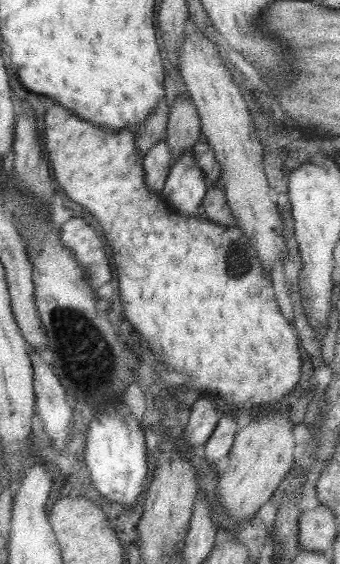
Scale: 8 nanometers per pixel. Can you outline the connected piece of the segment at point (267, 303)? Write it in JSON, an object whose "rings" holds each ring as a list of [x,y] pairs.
{"rings":[[[49,102],[49,105],[51,107],[47,107],[44,111],[39,135],[43,151],[45,151],[50,164],[51,177],[57,190],[65,193],[73,203],[81,205],[83,209],[87,209],[91,213],[91,216],[99,225],[100,233],[103,233],[105,241],[111,247],[113,257],[111,261],[115,263],[118,279],[116,293],[122,305],[123,318],[131,324],[135,333],[147,342],[149,350],[161,358],[161,363],[165,365],[167,370],[181,374],[185,373],[193,377],[192,380],[185,381],[183,386],[185,390],[196,389],[199,396],[213,396],[213,398],[215,396],[223,403],[227,403],[229,409],[236,413],[240,409],[251,409],[255,412],[261,409],[283,406],[288,393],[294,388],[300,377],[301,357],[299,357],[299,351],[297,351],[297,338],[295,329],[279,312],[273,296],[270,274],[267,274],[261,267],[261,262],[257,259],[255,250],[249,247],[247,237],[244,237],[240,228],[235,227],[235,225],[229,228],[222,227],[203,220],[200,214],[191,217],[175,214],[158,195],[154,195],[154,192],[145,183],[142,157],[139,156],[139,152],[135,148],[135,142],[133,142],[134,130],[129,130],[129,128],[123,128],[116,132],[105,130],[99,128],[99,126],[95,127],[95,124],[71,114],[70,111],[53,102]]]}

